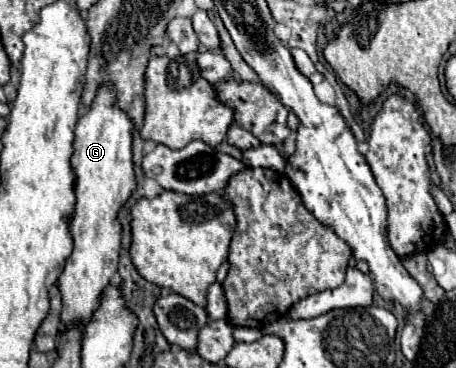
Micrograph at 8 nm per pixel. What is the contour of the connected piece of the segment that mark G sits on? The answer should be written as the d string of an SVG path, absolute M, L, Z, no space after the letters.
M100 83L94 101L86 109L86 113L76 123L76 141L74 141L74 173L78 177L76 181L76 211L70 221L70 231L74 237L74 251L66 259L64 271L60 275L60 293L62 293L62 321L66 317L86 317L86 323L90 321L90 313L94 313L94 305L98 305L98 297L102 295L102 285L112 279L112 275L118 269L118 251L120 251L120 235L122 225L118 221L118 211L122 205L130 199L130 195L136 191L136 173L132 163L132 131L134 121L126 111L118 107L116 91L112 83Z

